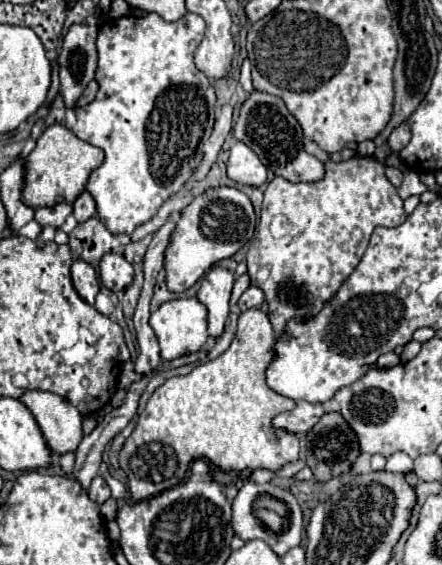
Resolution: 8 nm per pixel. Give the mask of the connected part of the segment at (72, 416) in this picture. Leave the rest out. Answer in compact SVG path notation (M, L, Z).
M27 391L19 399L33 413L53 453L61 455L77 449L83 439L83 415L69 401L49 391Z

